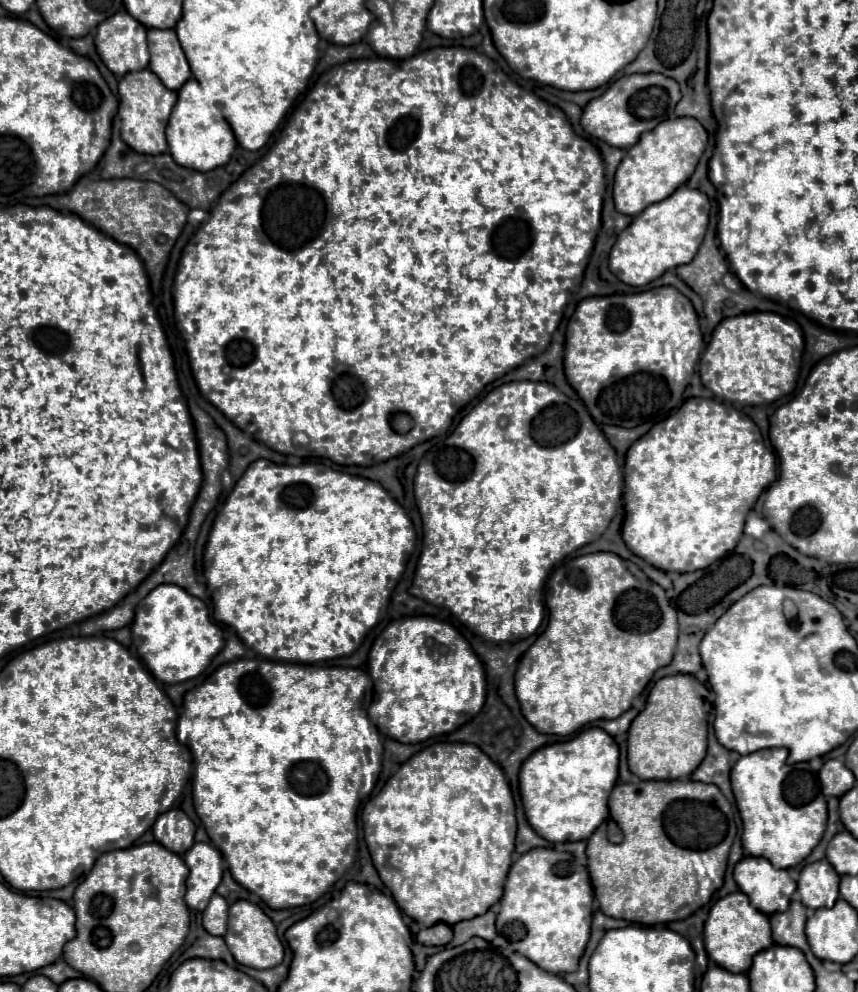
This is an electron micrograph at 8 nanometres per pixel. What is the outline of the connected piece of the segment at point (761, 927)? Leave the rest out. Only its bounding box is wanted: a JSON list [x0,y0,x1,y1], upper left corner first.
[704,890,772,972]

